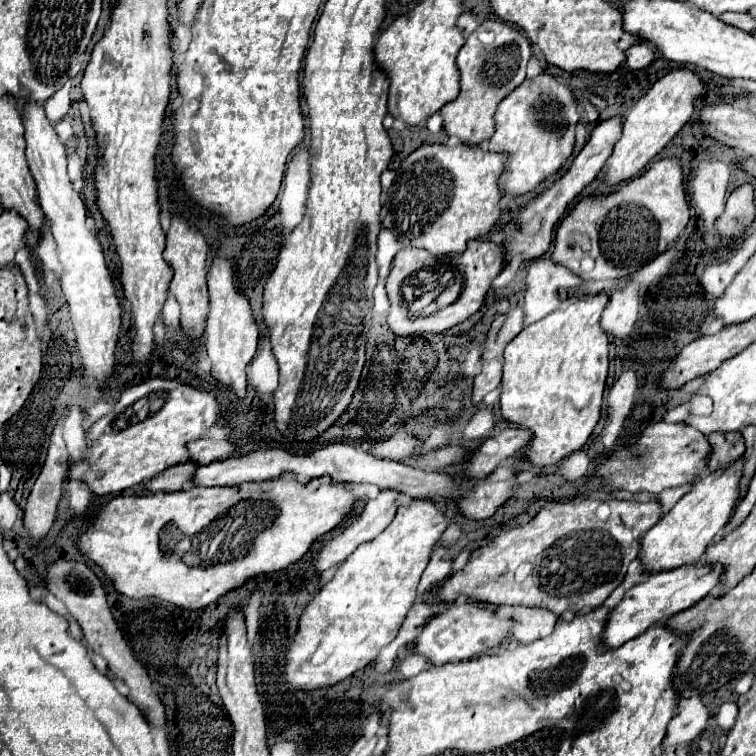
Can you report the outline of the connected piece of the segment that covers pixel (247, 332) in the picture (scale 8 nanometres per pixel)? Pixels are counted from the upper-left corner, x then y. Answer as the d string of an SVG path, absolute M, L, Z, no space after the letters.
M215 257L211 271L207 275L209 283L209 317L207 317L207 329L205 329L205 347L209 353L209 359L213 361L211 375L217 383L223 383L225 387L231 387L231 391L237 395L239 401L245 399L247 393L247 377L245 377L245 367L251 363L255 349L257 349L257 339L259 339L259 327L253 321L251 315L251 305L243 293L233 283L233 269L229 259Z

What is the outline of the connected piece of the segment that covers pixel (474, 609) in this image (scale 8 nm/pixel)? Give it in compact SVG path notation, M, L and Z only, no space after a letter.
M465 603L465 605L451 605L441 615L429 619L429 623L423 625L421 633L411 643L411 649L425 657L431 665L443 665L449 661L465 661L473 659L479 653L493 649L511 633L513 619L501 619L493 613L493 609L481 607L477 603Z

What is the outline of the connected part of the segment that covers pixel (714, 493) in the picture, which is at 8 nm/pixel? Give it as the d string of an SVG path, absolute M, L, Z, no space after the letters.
M739 459L733 467L727 467L725 471L717 471L717 475L705 475L667 515L661 517L661 521L653 529L649 529L641 537L639 559L643 563L643 571L669 571L687 563L701 561L705 549L713 543L715 535L729 521L729 515L737 501L737 479L741 477L741 469L743 459Z

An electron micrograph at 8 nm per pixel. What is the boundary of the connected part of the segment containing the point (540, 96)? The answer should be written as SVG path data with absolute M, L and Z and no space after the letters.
M549 73L523 81L511 95L507 95L495 111L495 135L489 141L489 151L507 153L505 171L499 177L501 193L513 197L527 195L547 177L557 175L573 153L579 119L579 105L573 91Z

